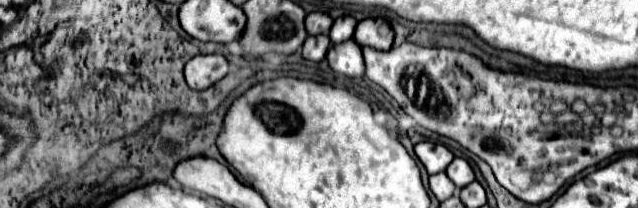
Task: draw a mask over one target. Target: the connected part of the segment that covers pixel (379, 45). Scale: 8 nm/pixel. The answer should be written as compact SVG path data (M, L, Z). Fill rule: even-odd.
M383 17L363 19L353 37L361 47L373 47L377 51L389 51L393 45L393 29Z

